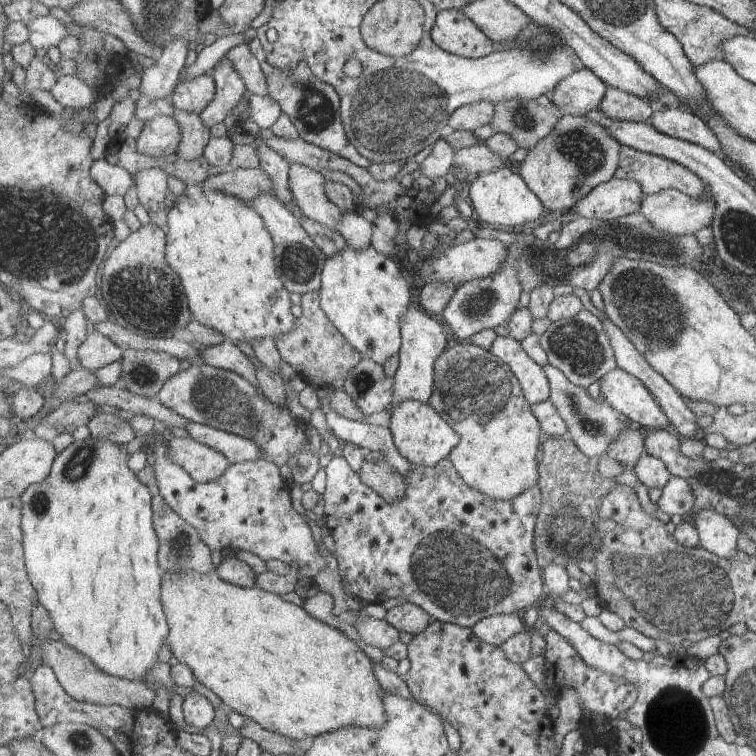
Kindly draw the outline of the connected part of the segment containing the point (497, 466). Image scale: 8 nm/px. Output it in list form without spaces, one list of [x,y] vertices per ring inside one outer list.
[[[454,339],[452,346],[447,346],[447,354],[435,362],[434,394],[430,404],[440,415],[458,432],[462,442],[450,455],[458,470],[459,476],[477,492],[485,494],[491,500],[505,502],[511,500],[531,486],[539,482],[541,463],[539,463],[539,450],[545,450],[545,434],[543,426],[532,411],[517,376],[513,374],[511,366],[496,358],[491,350],[483,350],[473,342],[461,344]]]

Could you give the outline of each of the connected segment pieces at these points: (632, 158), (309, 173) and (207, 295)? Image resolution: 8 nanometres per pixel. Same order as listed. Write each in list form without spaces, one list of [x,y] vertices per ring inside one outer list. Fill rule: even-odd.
[[[623,145],[620,151],[620,164],[615,177],[639,182],[646,195],[659,194],[660,191],[666,189],[675,189],[687,194],[687,196],[691,196],[691,198],[701,198],[706,190],[705,184],[699,179],[699,176],[683,166],[683,164],[626,145]]]
[[[290,162],[290,166],[289,185],[301,211],[321,226],[339,232],[344,213],[325,194],[328,181],[323,174],[297,162]]]
[[[203,185],[186,186],[181,196],[173,198],[166,226],[167,260],[183,278],[183,286],[191,298],[191,310],[195,310],[193,319],[221,332],[227,341],[246,342],[251,347],[263,338],[289,334],[295,328],[291,294],[275,268],[274,238],[267,232],[263,218],[249,202],[225,194],[225,191],[205,190]]]

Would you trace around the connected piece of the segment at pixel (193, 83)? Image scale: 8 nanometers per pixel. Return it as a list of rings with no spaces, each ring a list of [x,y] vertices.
[[[208,72],[196,78],[181,81],[170,99],[175,109],[201,115],[213,103],[216,93],[213,73]]]

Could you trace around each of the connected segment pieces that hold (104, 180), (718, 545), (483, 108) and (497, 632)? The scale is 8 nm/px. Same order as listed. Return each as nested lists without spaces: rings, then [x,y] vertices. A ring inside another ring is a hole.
[[[106,158],[99,159],[92,167],[93,179],[103,188],[106,195],[129,192],[133,186],[133,176],[129,170],[115,166]]]
[[[699,510],[695,517],[699,547],[725,560],[735,556],[737,538],[741,533],[729,519],[713,510]]]
[[[483,101],[460,107],[451,116],[449,127],[451,130],[473,132],[481,126],[490,125],[495,116],[495,106],[493,102]]]
[[[497,614],[481,620],[472,629],[483,642],[502,647],[513,636],[525,632],[527,626],[523,618],[517,614]]]

